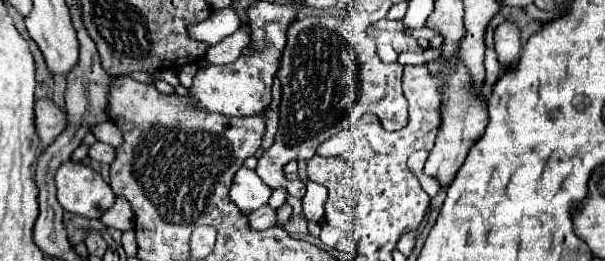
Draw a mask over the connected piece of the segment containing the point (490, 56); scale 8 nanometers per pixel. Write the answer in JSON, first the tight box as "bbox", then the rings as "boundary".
{"bbox":[484,47,502,88],"boundary":[[[492,47],[486,49],[484,66],[486,70],[486,88],[490,88],[490,86],[498,80],[500,70],[502,70],[502,68],[500,68],[500,62],[498,62],[498,58],[496,58],[496,52]]]}

